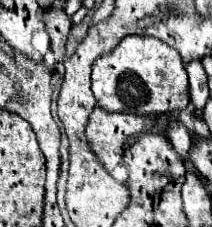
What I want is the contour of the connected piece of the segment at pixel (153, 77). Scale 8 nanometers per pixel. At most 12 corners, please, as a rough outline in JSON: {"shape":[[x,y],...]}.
{"shape":[[126,36],[92,66],[106,112],[164,114],[188,104],[180,54]]}

